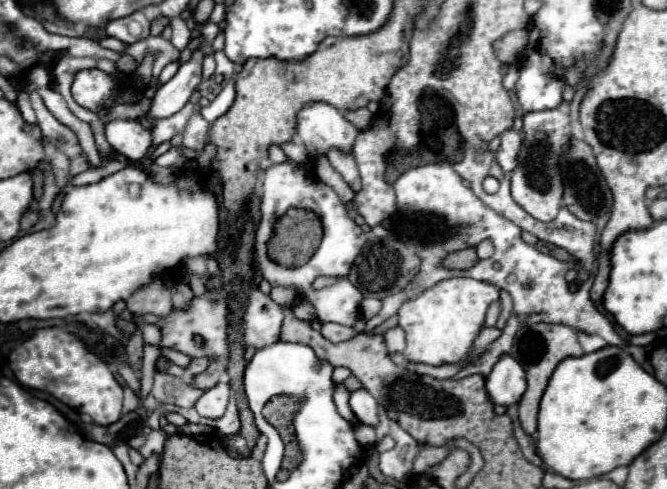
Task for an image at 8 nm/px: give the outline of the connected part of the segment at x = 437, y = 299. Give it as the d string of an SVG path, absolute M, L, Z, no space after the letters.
M448 279L426 289L416 299L408 299L398 309L398 325L406 333L404 357L412 363L444 365L460 363L468 357L476 335L484 325L488 307L498 301L498 287L476 279Z

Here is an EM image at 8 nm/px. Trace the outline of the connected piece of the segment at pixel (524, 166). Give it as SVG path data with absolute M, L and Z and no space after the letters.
M562 101L558 107L548 111L532 111L524 115L524 139L518 153L518 165L510 173L510 191L514 201L538 221L552 221L562 207L562 171L560 159L566 157L572 139L572 121L570 121L570 103Z

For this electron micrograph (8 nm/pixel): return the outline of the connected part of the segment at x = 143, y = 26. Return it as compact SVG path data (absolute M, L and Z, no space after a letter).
M136 11L130 17L110 21L106 25L106 35L132 45L132 43L142 41L150 35L150 21L146 19L146 15L142 11Z

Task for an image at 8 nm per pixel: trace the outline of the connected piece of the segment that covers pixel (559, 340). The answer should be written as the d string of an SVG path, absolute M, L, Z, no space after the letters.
M536 323L536 325L524 325L516 337L514 337L514 343L512 343L512 351L510 355L520 361L520 365L524 367L526 371L526 381L528 381L528 387L518 403L518 415L520 415L520 421L522 421L522 427L528 435L534 435L536 433L536 417L538 417L538 405L540 405L540 399L542 399L542 393L548 385L548 379L554 371L554 367L566 359L566 357L580 357L584 355L582 347L580 347L580 341L578 341L578 333L574 329L570 329L568 325L550 325L550 323Z

